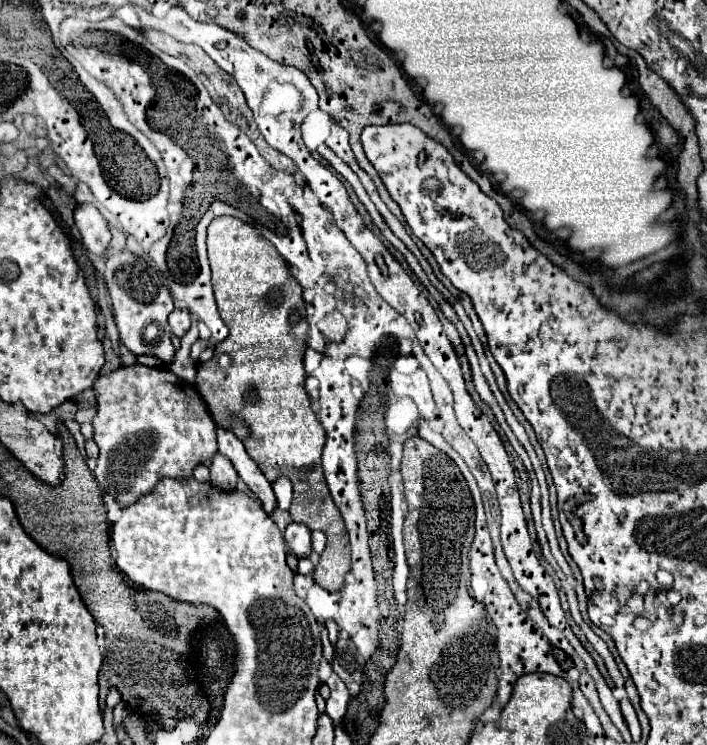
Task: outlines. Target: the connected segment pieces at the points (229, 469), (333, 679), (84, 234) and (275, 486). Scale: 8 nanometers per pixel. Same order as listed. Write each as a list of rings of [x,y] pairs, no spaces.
[[[216,453],[212,459],[212,465],[210,465],[210,483],[214,487],[222,489],[224,493],[232,493],[236,489],[236,481],[238,481],[236,469],[230,465],[230,461],[226,457]]]
[[[336,673],[330,675],[326,685],[330,687],[330,699],[326,701],[326,713],[334,719],[334,723],[340,723],[340,719],[346,713],[346,705],[348,705],[350,693],[348,693],[346,685],[340,681],[340,677]]]
[[[90,203],[78,205],[78,209],[74,213],[74,223],[80,231],[84,249],[90,255],[98,255],[98,257],[104,255],[108,249],[108,243],[110,243],[110,229],[108,229],[108,223],[104,221],[102,213]]]
[[[280,477],[272,483],[272,491],[276,495],[276,503],[280,509],[288,509],[292,503],[292,483],[288,477]]]

